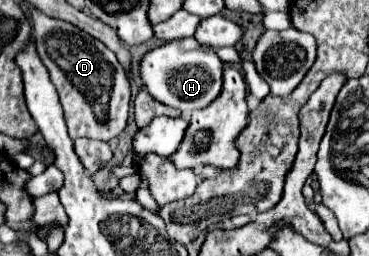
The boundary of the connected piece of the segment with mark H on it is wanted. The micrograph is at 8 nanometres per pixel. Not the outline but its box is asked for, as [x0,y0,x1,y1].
[141,39,223,115]

